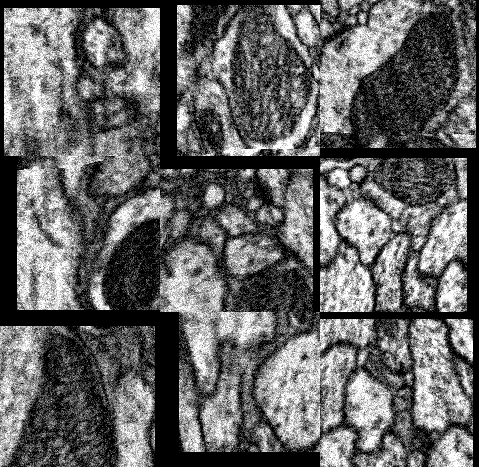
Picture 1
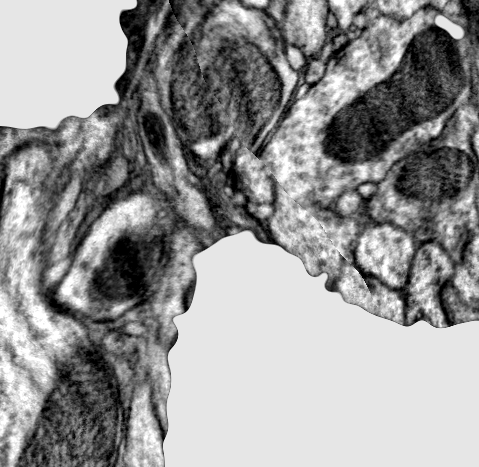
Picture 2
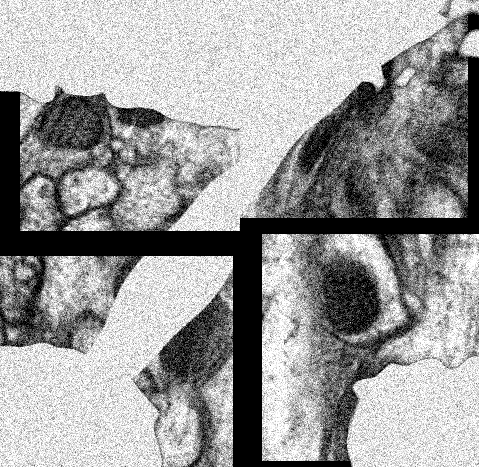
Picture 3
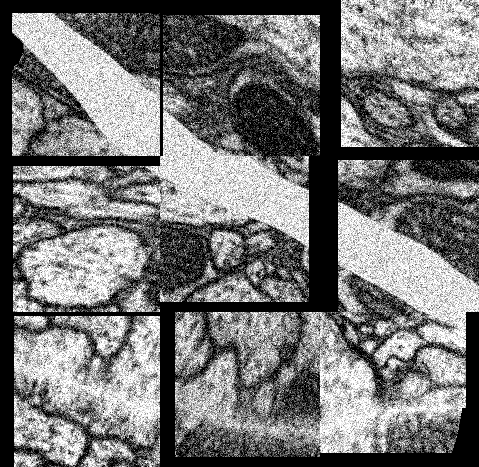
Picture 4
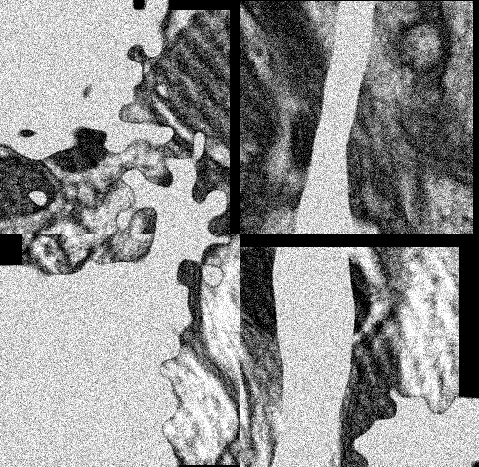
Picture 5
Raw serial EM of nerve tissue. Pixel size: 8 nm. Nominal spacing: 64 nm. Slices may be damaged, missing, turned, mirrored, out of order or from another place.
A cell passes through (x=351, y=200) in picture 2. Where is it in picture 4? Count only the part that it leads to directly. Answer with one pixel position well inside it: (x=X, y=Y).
(x=263, y=397)

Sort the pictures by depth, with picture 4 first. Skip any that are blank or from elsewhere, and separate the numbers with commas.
4, 1, 5, 3, 2

